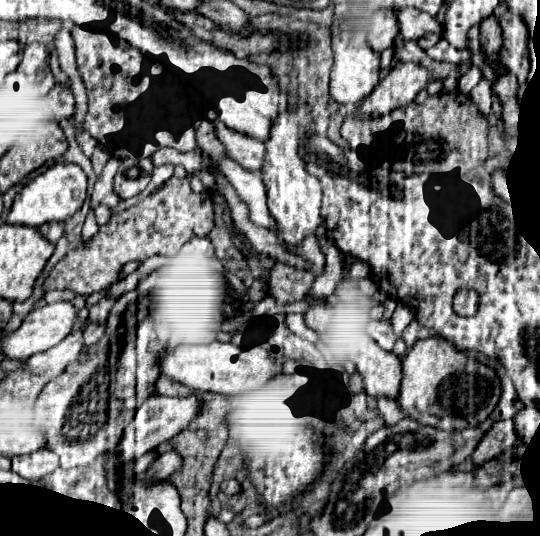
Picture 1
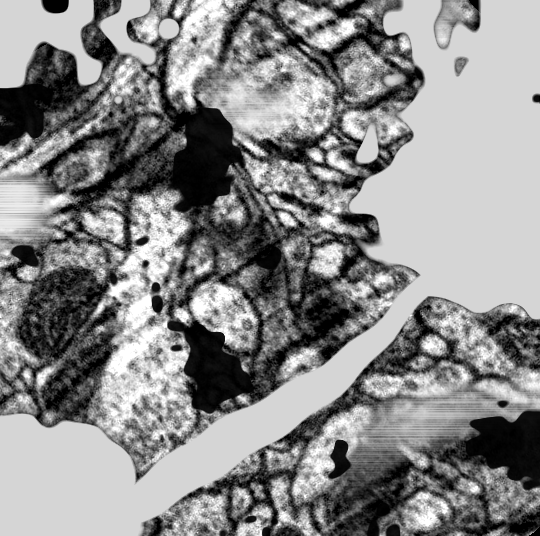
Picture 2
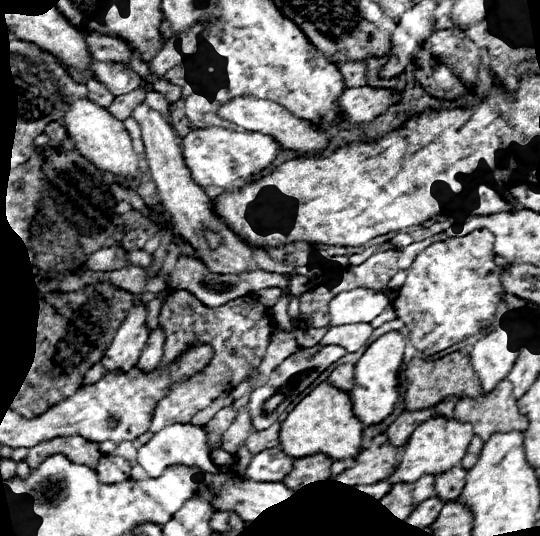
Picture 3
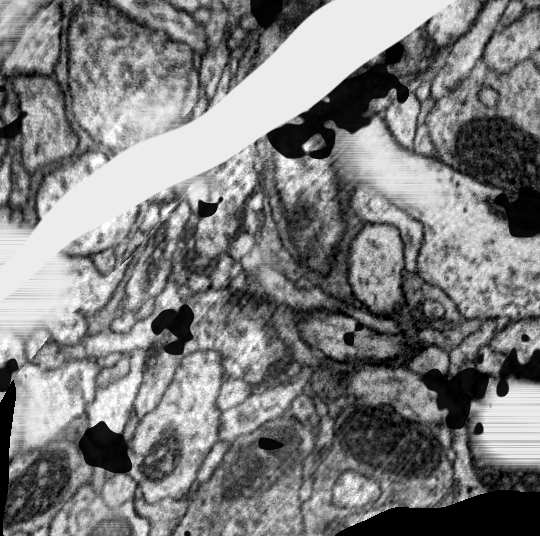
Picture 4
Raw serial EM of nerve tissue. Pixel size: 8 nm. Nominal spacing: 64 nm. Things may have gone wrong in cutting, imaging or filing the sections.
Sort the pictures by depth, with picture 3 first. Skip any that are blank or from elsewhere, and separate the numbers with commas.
3, 4, 2, 1

